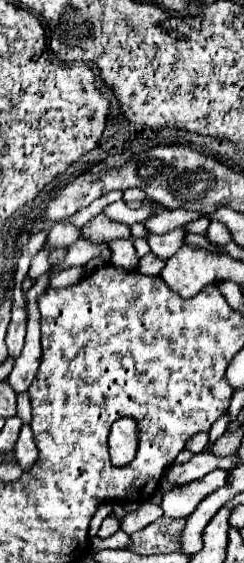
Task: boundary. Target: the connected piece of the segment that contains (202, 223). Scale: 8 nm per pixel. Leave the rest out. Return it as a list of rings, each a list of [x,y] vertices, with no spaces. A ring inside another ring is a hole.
[[[199,218],[199,220],[193,220],[193,222],[185,224],[183,230],[185,230],[187,234],[203,234],[203,232],[207,230],[207,226],[209,226],[209,220],[207,220],[207,218]]]

